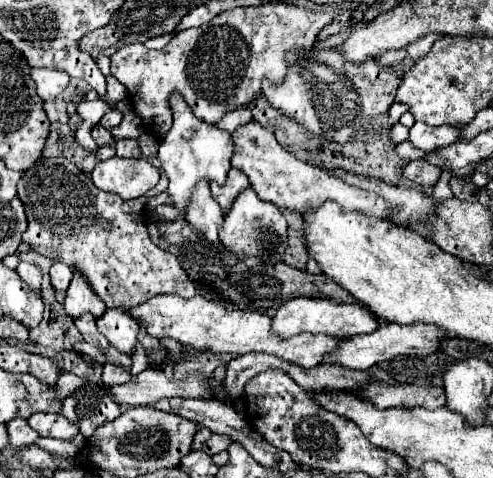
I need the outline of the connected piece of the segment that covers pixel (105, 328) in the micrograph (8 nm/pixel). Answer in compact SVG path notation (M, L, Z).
M108 308L98 320L98 330L108 338L112 346L116 346L120 352L130 354L138 342L138 322L132 316L126 316L126 310Z

